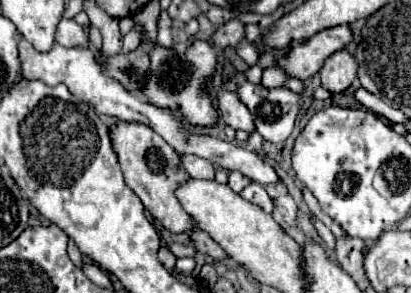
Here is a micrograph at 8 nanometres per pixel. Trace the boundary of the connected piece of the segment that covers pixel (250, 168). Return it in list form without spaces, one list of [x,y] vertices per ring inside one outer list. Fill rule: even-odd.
[[[19,36],[17,42],[19,42],[19,60],[21,60],[21,76],[23,78],[41,80],[49,86],[57,86],[57,84],[63,82],[75,98],[93,106],[97,112],[109,114],[109,116],[115,116],[115,118],[121,118],[121,120],[129,120],[129,122],[147,124],[161,138],[165,138],[165,142],[169,146],[173,146],[179,154],[185,154],[185,152],[199,154],[199,156],[207,158],[209,162],[213,162],[215,166],[221,166],[225,170],[237,170],[237,172],[245,174],[247,178],[251,178],[253,182],[259,182],[259,184],[273,184],[273,182],[279,180],[273,166],[265,164],[255,152],[249,152],[241,146],[235,146],[233,142],[213,138],[209,134],[189,132],[189,128],[177,118],[175,110],[155,106],[143,96],[133,96],[131,92],[125,92],[121,88],[121,84],[117,84],[115,80],[109,80],[109,76],[105,76],[101,72],[101,68],[97,68],[95,54],[89,48],[65,48],[61,44],[53,44],[53,48],[49,52],[37,52],[23,36]]]

